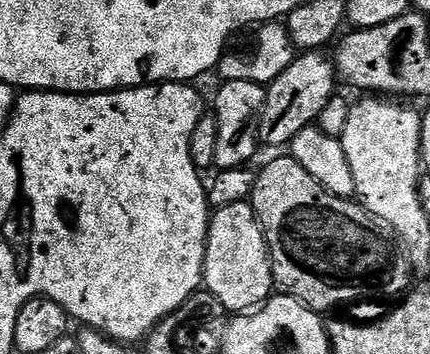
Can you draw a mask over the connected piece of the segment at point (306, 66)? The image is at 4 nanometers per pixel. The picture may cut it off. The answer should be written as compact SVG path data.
M307 51L299 54L266 87L266 100L262 116L258 122L258 138L263 144L270 147L285 148L305 127L317 124L320 117L320 109L328 105L328 101L336 93L336 72L332 66L329 54L322 51Z

